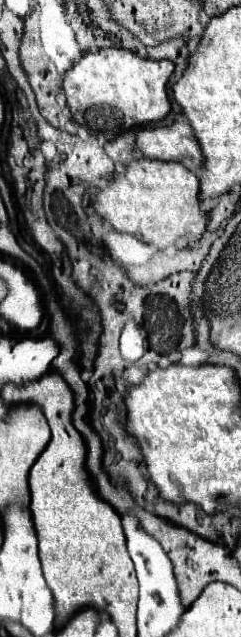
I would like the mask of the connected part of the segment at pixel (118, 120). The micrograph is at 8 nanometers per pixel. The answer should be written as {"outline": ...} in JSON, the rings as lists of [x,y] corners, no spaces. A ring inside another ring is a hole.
{"outline":[[[111,47],[87,53],[73,65],[73,69],[67,71],[63,81],[69,111],[73,119],[91,135],[113,141],[139,125],[167,117],[171,111],[167,81],[173,69],[175,65],[169,59],[151,61],[139,57],[137,51],[129,49]]]}

